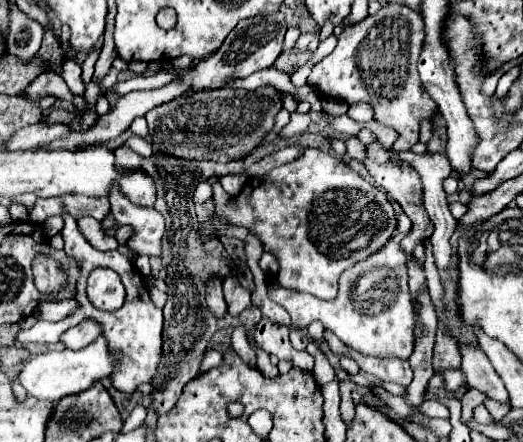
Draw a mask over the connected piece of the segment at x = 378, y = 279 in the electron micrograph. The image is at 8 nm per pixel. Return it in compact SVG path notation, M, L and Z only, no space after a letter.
M392 236L390 242L386 242L386 246L378 250L378 254L356 262L354 266L350 266L350 270L342 274L342 278L338 280L338 296L332 302L286 288L276 288L274 292L268 290L268 296L288 310L292 318L292 328L302 330L312 320L318 320L324 324L326 330L332 330L346 346L358 350L360 354L408 360L414 350L416 312L408 288L406 262L406 252Z

